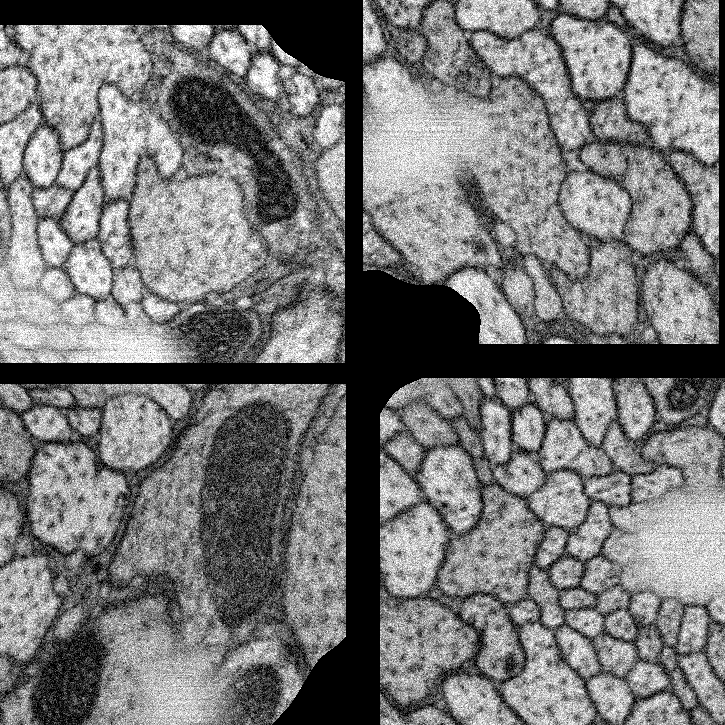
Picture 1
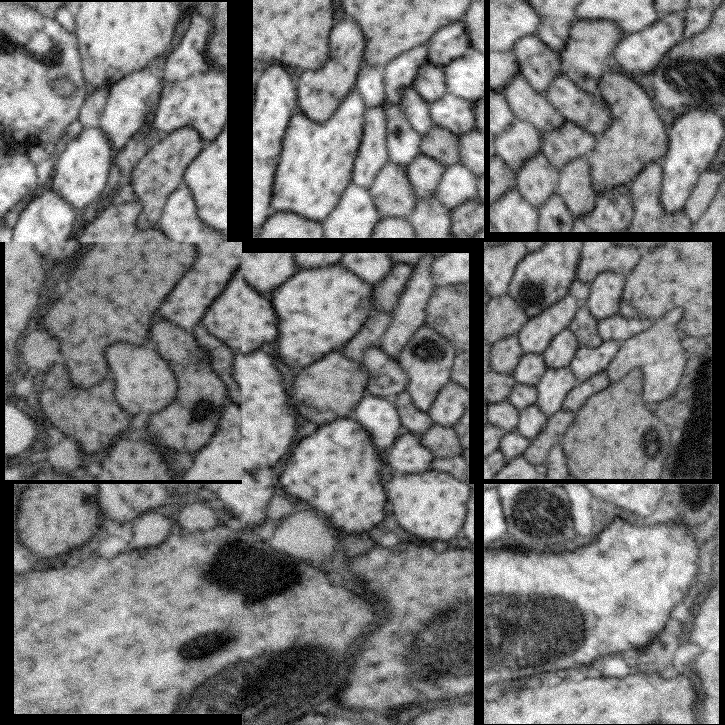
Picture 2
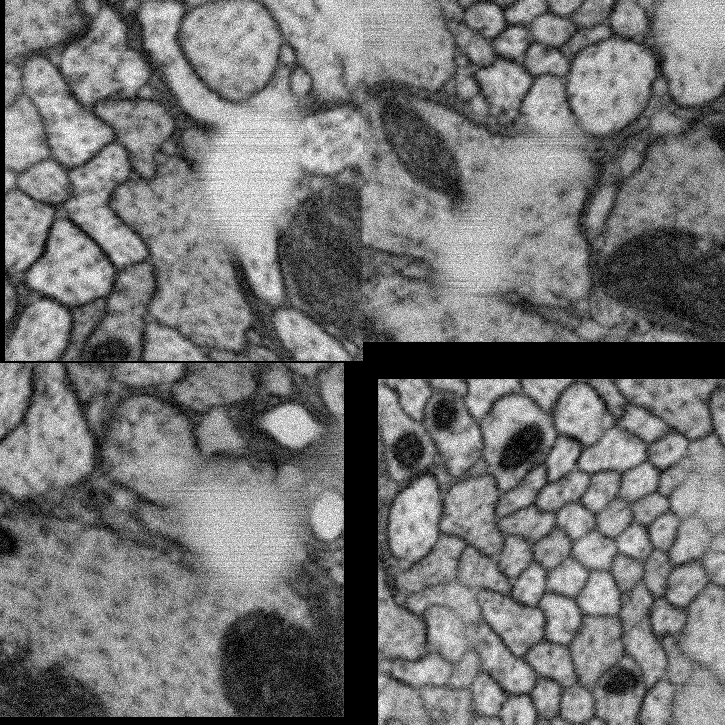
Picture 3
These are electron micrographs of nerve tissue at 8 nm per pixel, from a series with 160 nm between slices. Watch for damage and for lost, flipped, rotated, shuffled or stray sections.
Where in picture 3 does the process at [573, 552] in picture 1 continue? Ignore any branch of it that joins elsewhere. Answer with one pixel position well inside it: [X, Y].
[617, 450]

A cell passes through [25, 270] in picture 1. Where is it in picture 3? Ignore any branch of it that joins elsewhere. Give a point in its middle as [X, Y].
[516, 677]

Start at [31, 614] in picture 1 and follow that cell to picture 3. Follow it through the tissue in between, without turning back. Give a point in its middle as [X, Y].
[51, 444]

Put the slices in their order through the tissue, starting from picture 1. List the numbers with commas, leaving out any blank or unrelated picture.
1, 2, 3

